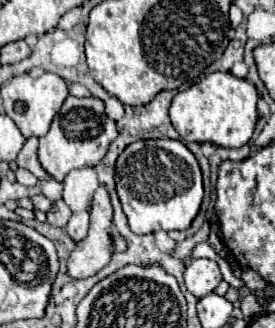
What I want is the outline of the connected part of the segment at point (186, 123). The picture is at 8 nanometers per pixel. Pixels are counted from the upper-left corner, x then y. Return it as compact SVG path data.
M209 73L199 83L191 85L185 91L179 91L169 107L169 119L183 141L195 143L213 143L219 147L243 147L255 129L257 123L257 91L247 79L233 77L231 73Z

